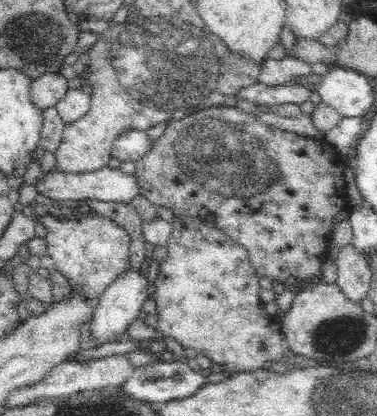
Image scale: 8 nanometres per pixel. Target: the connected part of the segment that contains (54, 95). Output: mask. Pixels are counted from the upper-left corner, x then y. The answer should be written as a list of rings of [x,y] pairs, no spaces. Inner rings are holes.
[[[41,74],[39,78],[32,80],[30,86],[31,103],[45,110],[56,106],[68,91],[67,80],[60,74]]]

